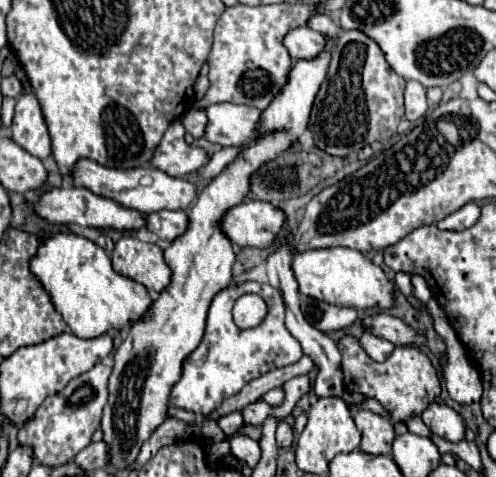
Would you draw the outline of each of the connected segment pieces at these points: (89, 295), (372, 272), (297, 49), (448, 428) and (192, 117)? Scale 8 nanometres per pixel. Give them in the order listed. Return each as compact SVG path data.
M51 232L49 236L41 236L41 244L37 254L29 260L29 268L49 292L55 310L79 338L95 338L109 328L123 328L129 320L139 320L151 306L145 286L117 274L105 250L77 234Z
M319 248L293 256L293 272L299 280L299 292L335 306L349 306L365 312L373 306L393 308L397 286L385 276L383 268L373 264L361 252L351 248Z
M299 26L283 36L283 46L289 50L293 60L301 60L307 56L317 56L323 50L323 36L307 26Z
M429 404L429 408L421 414L421 420L433 434L437 434L449 442L459 442L465 438L463 418L449 406Z
M187 110L183 116L181 116L181 122L185 126L185 130L193 136L193 138L201 138L203 136L203 128L207 124L207 116L203 110Z

